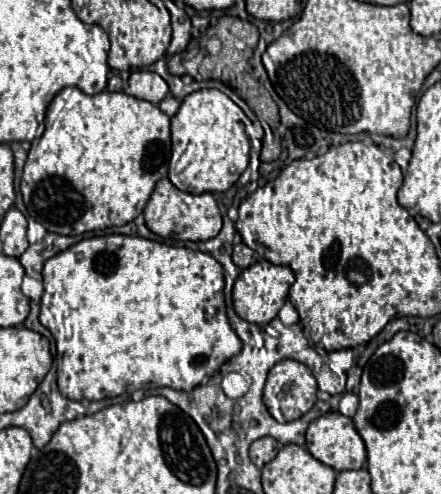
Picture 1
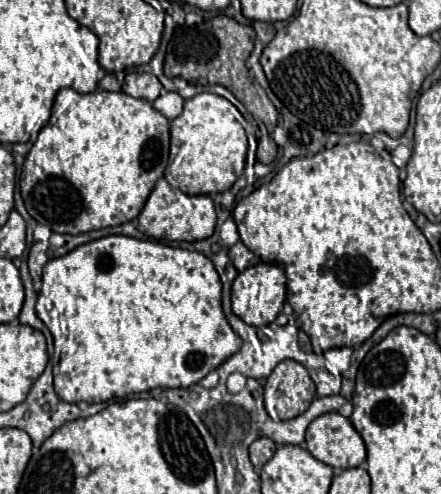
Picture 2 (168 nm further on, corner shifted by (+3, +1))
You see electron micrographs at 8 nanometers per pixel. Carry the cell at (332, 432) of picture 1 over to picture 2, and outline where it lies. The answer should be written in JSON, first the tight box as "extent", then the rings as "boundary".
{"extent":[307,413,365,469],"boundary":[[[325,413],[307,427],[309,453],[337,469],[359,467],[365,461],[365,443],[351,421],[339,413]]]}

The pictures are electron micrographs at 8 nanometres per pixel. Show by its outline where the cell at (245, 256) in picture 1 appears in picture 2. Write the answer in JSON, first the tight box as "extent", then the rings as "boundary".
{"extent":[229,241,259,271],"boundary":[[[241,241],[235,243],[233,247],[229,247],[229,255],[231,255],[231,261],[233,261],[233,265],[235,265],[237,271],[243,271],[243,269],[259,263],[259,259]]]}

